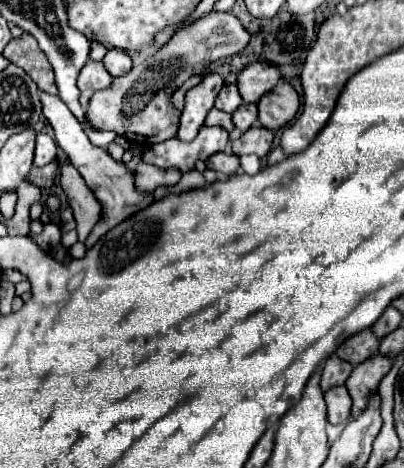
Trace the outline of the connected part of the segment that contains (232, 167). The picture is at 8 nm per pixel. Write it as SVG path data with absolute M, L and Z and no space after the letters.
M231 152L213 154L205 164L207 164L207 168L211 168L223 176L235 176L239 172L239 156L231 154Z

